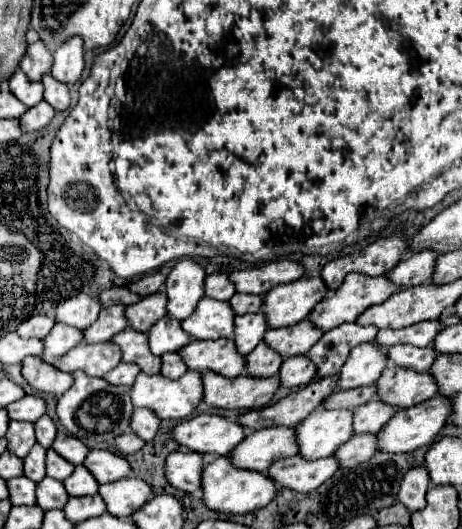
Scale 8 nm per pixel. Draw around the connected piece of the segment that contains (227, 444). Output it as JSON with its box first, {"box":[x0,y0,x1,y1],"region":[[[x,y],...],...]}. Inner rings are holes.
{"box":[171,414,245,456],"region":[[[199,414],[179,422],[173,428],[171,438],[191,452],[225,456],[245,438],[245,428],[239,428],[237,422],[229,422],[217,414]]]}

